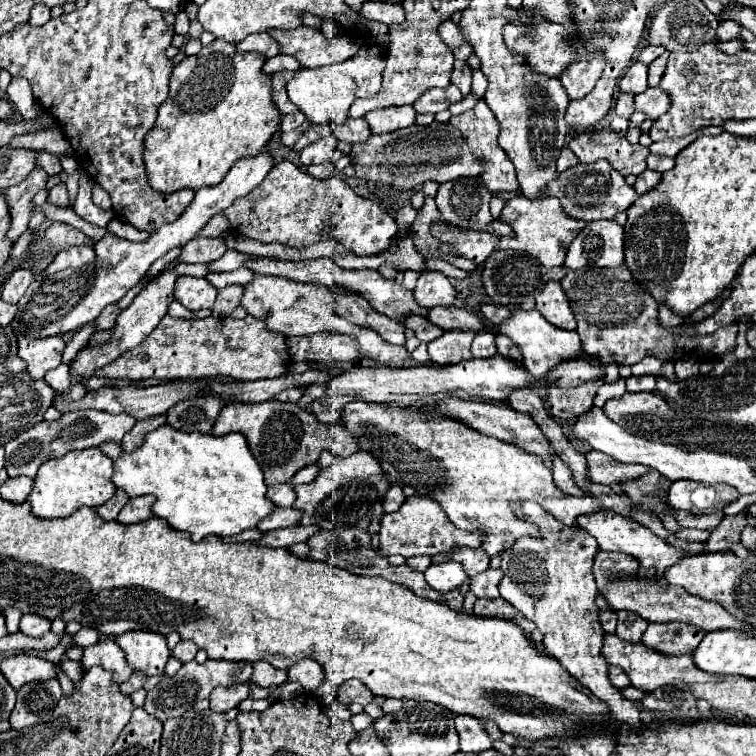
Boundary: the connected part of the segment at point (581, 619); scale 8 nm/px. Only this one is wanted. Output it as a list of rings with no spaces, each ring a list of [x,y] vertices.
[[[537,503],[517,505],[515,515],[525,521],[533,521],[541,531],[541,537],[523,537],[505,549],[501,555],[503,579],[499,583],[501,597],[517,607],[527,619],[537,623],[537,629],[545,635],[543,647],[547,655],[557,657],[557,661],[583,685],[593,691],[595,697],[607,703],[613,729],[621,723],[639,727],[643,715],[637,703],[627,701],[617,687],[611,685],[607,675],[607,663],[601,655],[603,629],[597,615],[597,585],[591,573],[597,549],[595,539],[581,527],[567,527],[549,511],[541,509]]]

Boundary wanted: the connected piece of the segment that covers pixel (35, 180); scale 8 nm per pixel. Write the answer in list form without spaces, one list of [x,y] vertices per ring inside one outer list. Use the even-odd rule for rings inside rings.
[[[35,167],[23,183],[9,187],[5,191],[7,203],[11,207],[9,239],[17,239],[29,227],[29,219],[33,215],[33,197],[39,189],[46,187],[47,179],[49,179],[49,175],[45,171],[41,171],[41,167]]]

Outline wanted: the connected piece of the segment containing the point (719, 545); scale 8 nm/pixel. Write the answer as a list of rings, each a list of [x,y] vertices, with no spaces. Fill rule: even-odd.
[[[745,513],[739,515],[727,515],[717,529],[711,531],[711,537],[707,539],[707,551],[725,551],[729,545],[739,543],[741,539],[741,527],[747,525]]]

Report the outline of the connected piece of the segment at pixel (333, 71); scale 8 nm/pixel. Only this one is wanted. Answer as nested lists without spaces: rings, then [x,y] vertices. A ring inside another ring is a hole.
[[[363,45],[355,57],[343,63],[297,71],[297,77],[287,83],[287,95],[307,115],[311,123],[317,125],[345,123],[349,119],[349,107],[353,105],[355,99],[373,97],[379,93],[383,69],[385,69],[385,47]]]

